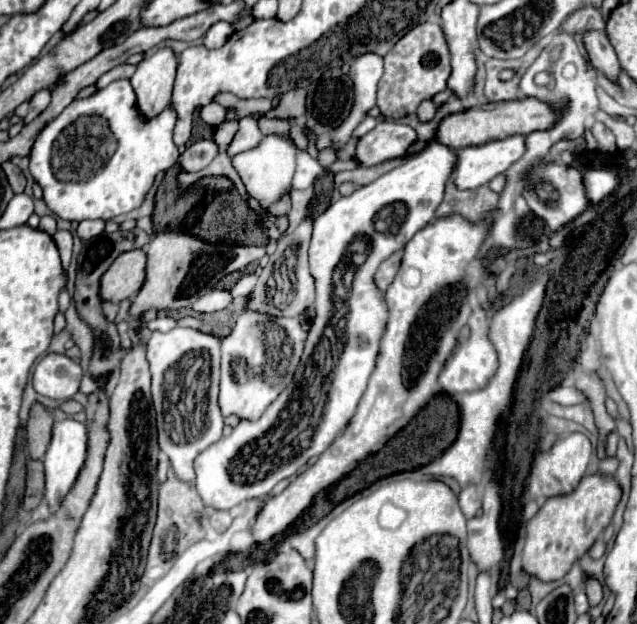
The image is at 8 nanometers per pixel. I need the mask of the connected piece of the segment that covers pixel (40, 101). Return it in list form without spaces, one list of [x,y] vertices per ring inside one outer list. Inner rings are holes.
[[[42,89],[34,94],[34,98],[30,100],[30,112],[28,116],[24,118],[24,124],[30,124],[36,116],[38,116],[43,110],[45,110],[51,102],[51,90]]]

